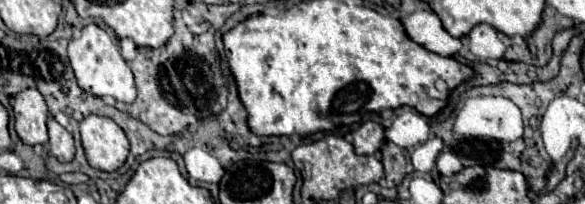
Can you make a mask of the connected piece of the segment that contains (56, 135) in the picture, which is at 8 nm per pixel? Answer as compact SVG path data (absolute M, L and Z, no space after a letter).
M54 119L48 121L48 135L50 135L50 153L58 161L72 161L74 159L74 139L72 135Z

